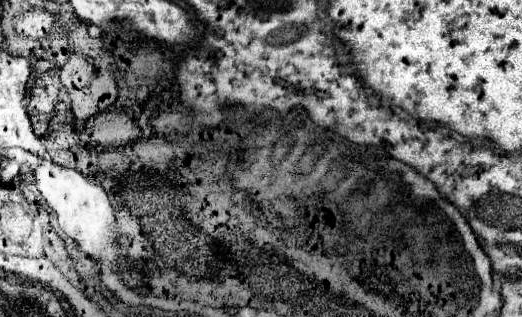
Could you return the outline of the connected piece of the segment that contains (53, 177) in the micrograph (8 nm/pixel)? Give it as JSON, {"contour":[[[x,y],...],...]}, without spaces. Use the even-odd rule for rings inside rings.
{"contour":[[[42,160],[34,168],[34,178],[36,178],[36,188],[40,190],[42,198],[48,202],[48,206],[56,212],[58,222],[62,232],[70,234],[70,238],[76,242],[78,250],[82,250],[88,258],[100,260],[100,282],[112,292],[120,294],[124,288],[118,272],[112,272],[110,266],[116,264],[120,254],[114,254],[114,242],[116,236],[112,234],[112,206],[106,196],[106,192],[90,184],[78,170],[68,170],[60,164],[54,164],[52,160]]]}

